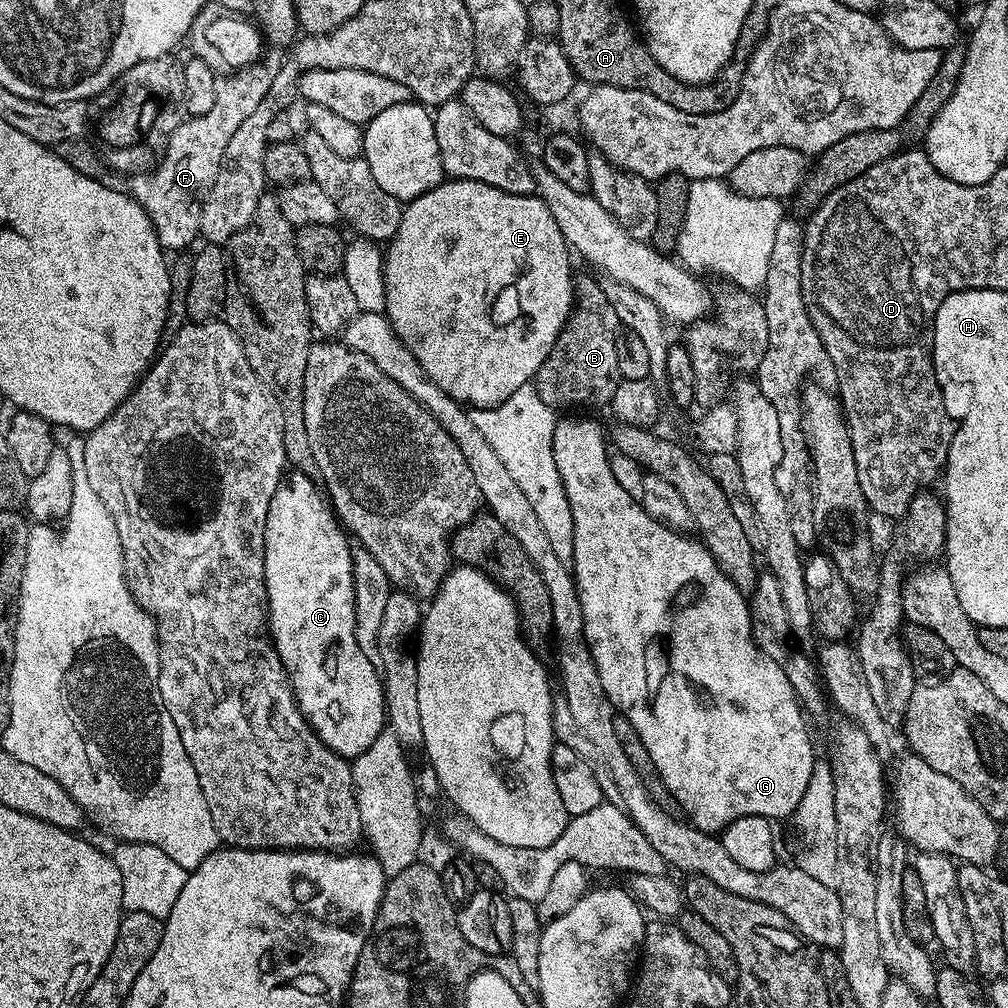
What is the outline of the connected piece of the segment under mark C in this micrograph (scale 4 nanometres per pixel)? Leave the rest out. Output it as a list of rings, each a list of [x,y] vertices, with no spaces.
[[[295,470],[289,471],[279,482],[278,490],[274,490],[274,498],[270,498],[270,510],[266,510],[266,538],[264,539],[264,581],[268,595],[268,626],[272,645],[278,650],[282,658],[282,666],[286,670],[288,680],[292,684],[292,693],[296,696],[302,714],[307,718],[308,725],[315,730],[318,738],[330,750],[339,756],[355,758],[369,749],[370,744],[378,738],[380,732],[386,728],[386,713],[384,711],[384,681],[380,679],[377,665],[362,654],[362,649],[355,641],[355,596],[354,596],[354,548],[350,543],[350,536],[342,527],[332,505],[321,485],[311,480],[306,474]]]

